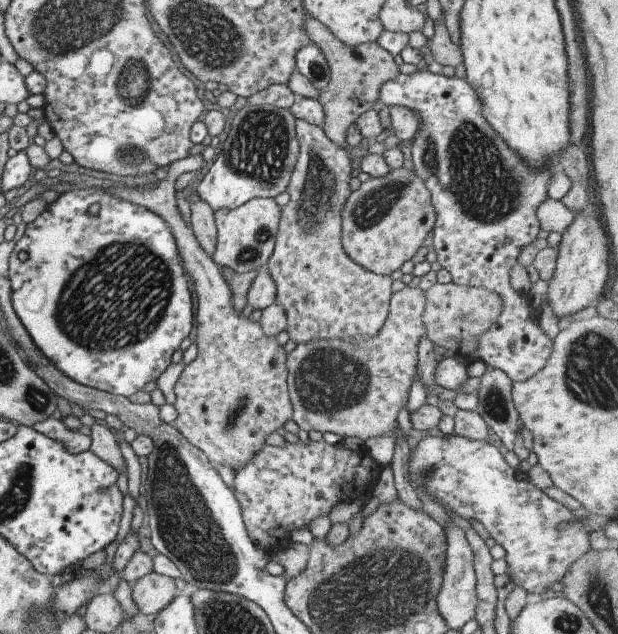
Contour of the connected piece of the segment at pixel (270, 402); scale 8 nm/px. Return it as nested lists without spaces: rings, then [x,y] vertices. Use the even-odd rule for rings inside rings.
[[[170,177],[162,179],[156,186],[144,190],[128,186],[109,186],[104,190],[112,196],[118,196],[120,200],[132,202],[132,204],[142,206],[148,212],[160,216],[172,232],[184,274],[187,274],[193,282],[198,303],[194,340],[197,354],[188,365],[183,367],[173,386],[175,394],[173,407],[177,416],[173,427],[186,439],[186,442],[206,455],[214,470],[216,470],[216,464],[220,464],[220,466],[228,466],[230,472],[233,473],[234,470],[242,468],[246,462],[250,462],[250,458],[264,446],[264,438],[268,434],[278,430],[286,420],[291,418],[292,407],[288,398],[286,364],[284,364],[287,355],[282,350],[283,346],[276,342],[276,336],[264,336],[258,321],[252,322],[249,317],[244,318],[234,310],[232,292],[222,278],[221,268],[216,266],[211,257],[206,256],[204,250],[198,246],[191,229],[178,212],[174,201],[174,184]]]

